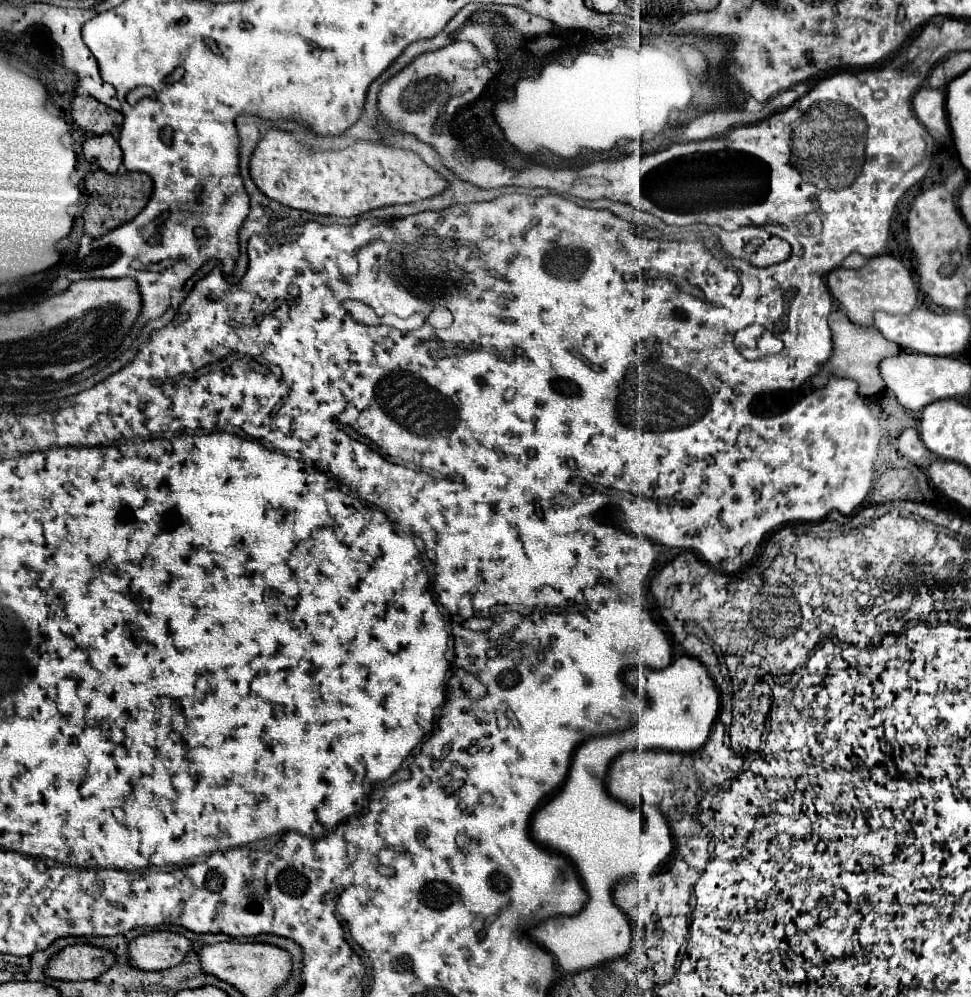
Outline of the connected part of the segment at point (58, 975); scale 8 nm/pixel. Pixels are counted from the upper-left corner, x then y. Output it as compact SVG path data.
M78 943L68 945L60 955L52 957L48 963L48 975L52 979L64 981L86 981L96 979L108 971L116 961L116 955L110 949Z

